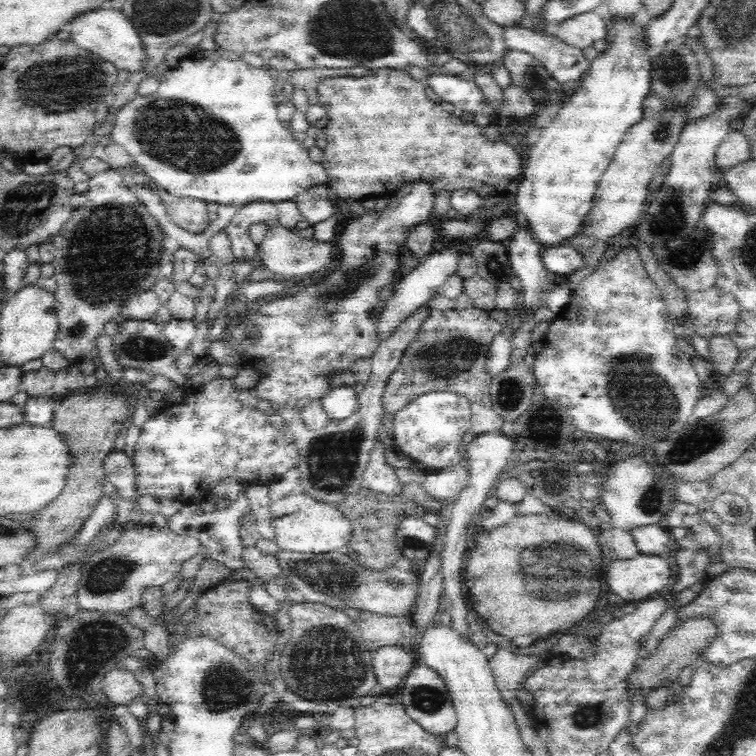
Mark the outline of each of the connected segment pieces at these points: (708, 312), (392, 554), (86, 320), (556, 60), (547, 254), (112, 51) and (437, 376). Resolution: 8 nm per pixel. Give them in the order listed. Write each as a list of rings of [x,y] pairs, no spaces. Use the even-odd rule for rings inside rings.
[[[712,286],[704,292],[686,294],[688,317],[692,318],[695,334],[709,339],[712,333],[728,335],[737,323],[739,306],[733,294]]]
[[[363,487],[354,494],[343,496],[337,504],[338,509],[350,519],[352,523],[352,538],[344,551],[352,560],[362,564],[367,570],[384,570],[395,566],[402,552],[395,541],[395,532],[402,520],[408,516],[415,516],[413,501],[405,500],[402,496],[386,495],[370,491]]]
[[[110,168],[90,177],[88,190],[85,192],[86,204],[74,210],[62,230],[50,240],[54,247],[50,263],[55,268],[53,279],[57,284],[52,293],[56,301],[54,312],[58,319],[58,332],[53,348],[68,360],[68,364],[78,364],[84,358],[96,361],[100,354],[97,342],[104,335],[104,324],[118,316],[124,300],[133,294],[152,289],[161,277],[158,260],[164,239],[162,229],[137,196],[124,186],[123,177],[121,171]]]
[[[529,25],[503,27],[503,39],[508,49],[532,54],[560,86],[581,81],[590,72],[582,50],[564,44],[556,36],[538,34]]]
[[[567,244],[541,245],[541,257],[545,269],[556,275],[570,275],[585,266],[582,253]]]
[[[98,8],[92,12],[78,14],[61,30],[70,32],[69,40],[78,48],[86,49],[102,60],[111,62],[117,69],[130,73],[138,72],[145,65],[144,47],[137,29],[125,14],[114,8]]]
[[[468,293],[450,300],[439,294],[430,302],[430,318],[422,324],[416,340],[404,350],[398,369],[388,379],[381,398],[383,412],[394,416],[427,392],[454,392],[465,396],[471,404],[471,429],[475,436],[498,430],[503,420],[492,406],[492,376],[486,372],[486,362],[494,336],[502,332],[503,325],[489,316],[489,312],[476,308]]]

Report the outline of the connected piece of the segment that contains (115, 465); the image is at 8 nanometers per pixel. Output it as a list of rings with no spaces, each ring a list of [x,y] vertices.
[[[112,450],[104,460],[105,480],[111,482],[117,490],[120,498],[136,503],[136,471],[134,464],[122,451]]]

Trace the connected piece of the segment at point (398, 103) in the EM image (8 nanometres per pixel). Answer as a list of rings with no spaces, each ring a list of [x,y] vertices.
[[[391,68],[370,69],[370,72],[368,72],[366,76],[360,76],[360,78],[336,77],[318,82],[316,100],[320,101],[322,108],[326,109],[326,113],[328,113],[328,124],[324,127],[326,129],[325,132],[321,134],[328,143],[326,144],[326,148],[323,149],[321,165],[325,168],[326,174],[328,175],[330,188],[332,188],[338,196],[342,196],[340,201],[344,200],[344,198],[352,198],[352,200],[354,200],[354,198],[376,196],[376,194],[390,195],[396,192],[396,190],[404,188],[406,184],[412,184],[414,180],[416,180],[416,182],[418,182],[418,180],[425,180],[429,182],[436,191],[448,190],[448,192],[460,189],[476,189],[478,186],[484,186],[484,184],[486,184],[486,186],[498,187],[500,190],[509,190],[518,184],[524,166],[516,150],[508,143],[502,141],[489,142],[486,137],[482,136],[483,128],[472,122],[464,122],[462,118],[445,112],[440,105],[436,104],[436,102],[432,102],[426,95],[424,84],[424,81],[420,82],[420,80],[414,80],[406,69],[400,70]]]

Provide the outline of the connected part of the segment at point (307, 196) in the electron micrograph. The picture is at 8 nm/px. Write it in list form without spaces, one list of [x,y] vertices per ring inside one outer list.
[[[325,186],[307,188],[295,196],[294,200],[303,220],[309,222],[311,226],[331,218],[338,211],[337,207],[330,201]]]

